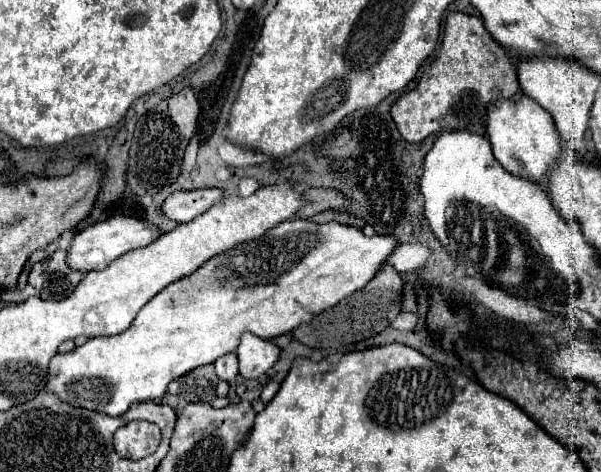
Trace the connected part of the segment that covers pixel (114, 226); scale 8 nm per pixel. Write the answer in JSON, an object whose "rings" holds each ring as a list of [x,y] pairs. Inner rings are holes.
{"rings":[[[113,216],[107,218],[103,222],[97,222],[93,226],[87,226],[85,230],[77,232],[69,244],[69,266],[73,270],[81,270],[81,272],[89,272],[89,270],[105,270],[115,258],[119,258],[121,254],[127,254],[131,250],[149,246],[151,242],[155,242],[159,236],[163,236],[165,232],[155,226],[149,220],[143,218],[135,218],[135,216]]]}

